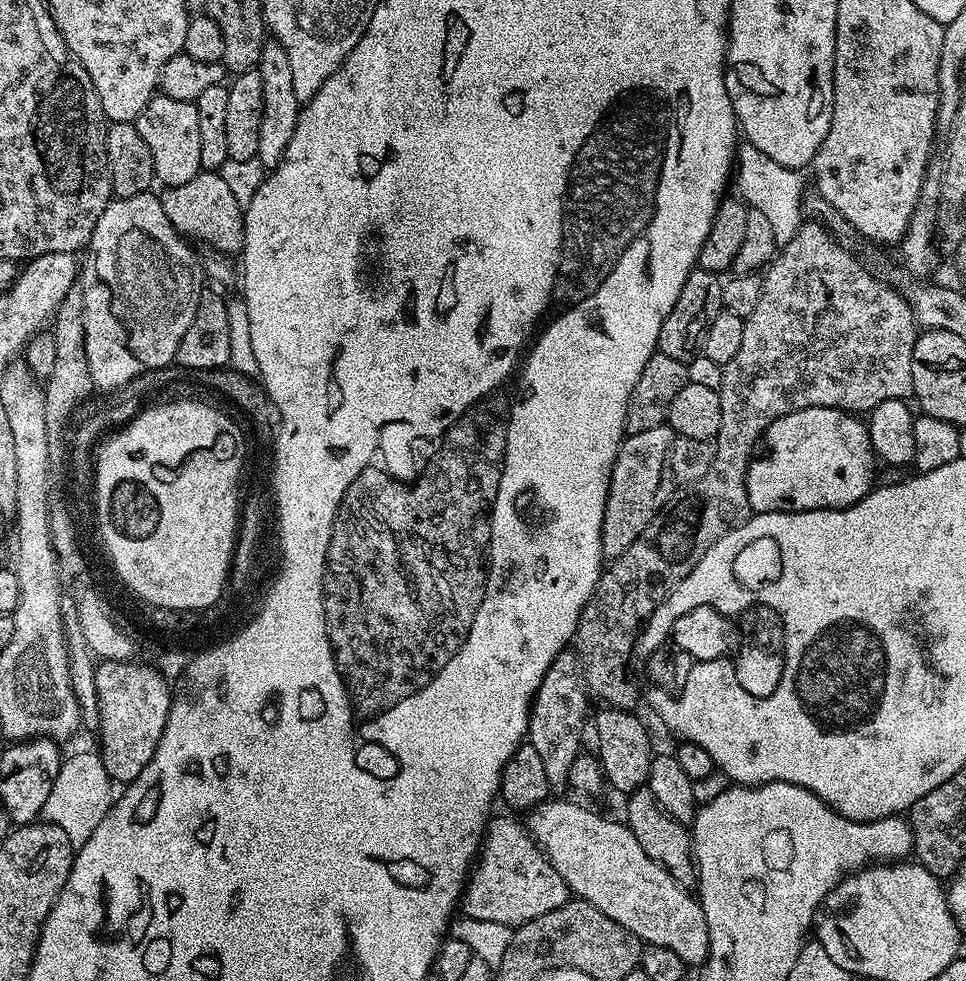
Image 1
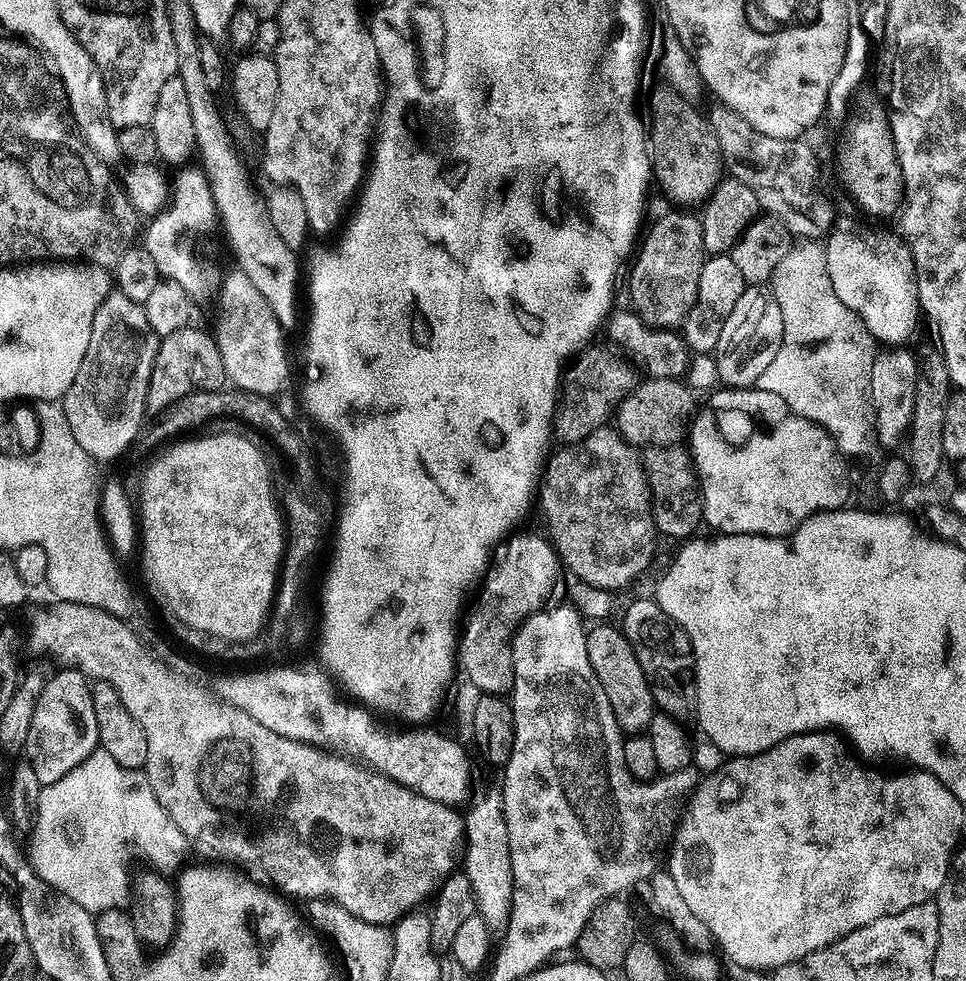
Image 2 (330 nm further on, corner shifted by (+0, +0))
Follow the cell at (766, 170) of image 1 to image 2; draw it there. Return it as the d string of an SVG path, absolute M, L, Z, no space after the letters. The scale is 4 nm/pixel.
M801 239L778 262L770 281L772 297L782 310L782 346L774 354L774 362L758 374L755 387L778 394L794 414L814 422L828 432L836 448L845 457L864 456L874 448L876 417L872 414L872 358L874 339L859 317L842 304L831 286L826 270L825 245L815 240Z

